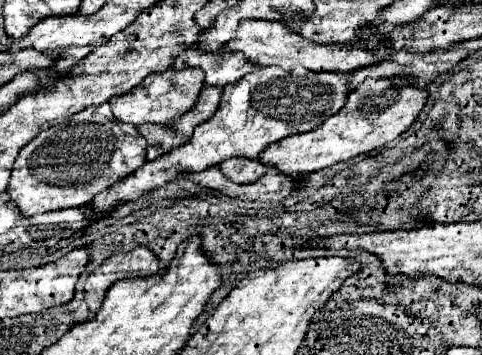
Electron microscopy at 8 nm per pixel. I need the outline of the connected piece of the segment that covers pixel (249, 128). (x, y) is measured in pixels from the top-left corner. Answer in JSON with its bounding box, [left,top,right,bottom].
[91,66,349,210]

